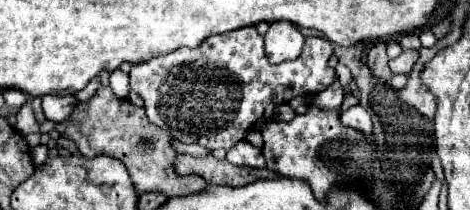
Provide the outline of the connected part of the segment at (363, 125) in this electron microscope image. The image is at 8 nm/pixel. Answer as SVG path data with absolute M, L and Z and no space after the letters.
M355 105L347 111L341 113L341 123L345 127L353 127L357 131L361 131L365 137L371 137L373 135L373 121L369 117L369 111L363 109L361 105Z

